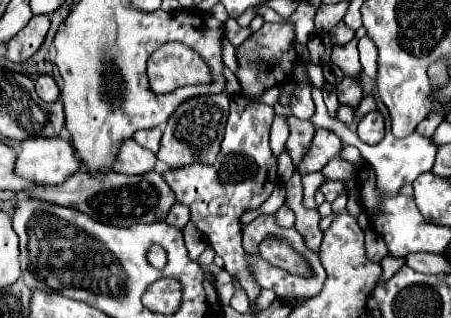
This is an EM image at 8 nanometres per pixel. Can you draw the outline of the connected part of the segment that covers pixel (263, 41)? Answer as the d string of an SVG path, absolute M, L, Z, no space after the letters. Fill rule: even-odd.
M264 23L264 27L246 39L238 47L238 81L242 85L242 93L260 95L262 91L282 85L292 79L292 65L298 59L292 43L294 43L294 27L288 23Z

